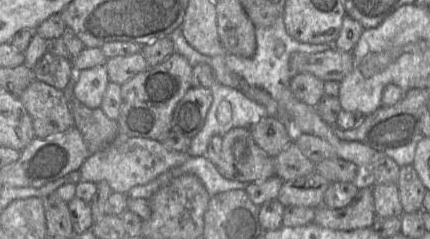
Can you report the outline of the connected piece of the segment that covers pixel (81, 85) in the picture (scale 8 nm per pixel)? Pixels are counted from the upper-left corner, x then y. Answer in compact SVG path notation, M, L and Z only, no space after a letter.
M105 63L83 70L80 72L78 81L74 87L74 96L77 101L87 108L100 108L109 83Z

